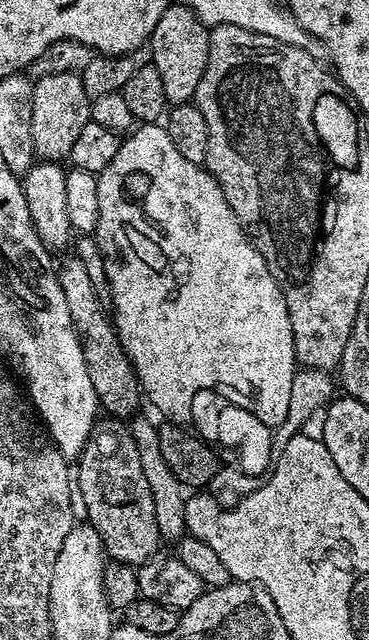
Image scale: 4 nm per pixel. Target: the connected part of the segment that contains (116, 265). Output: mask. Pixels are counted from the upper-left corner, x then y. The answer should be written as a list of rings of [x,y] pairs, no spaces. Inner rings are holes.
[[[142,124],[129,136],[122,138],[120,152],[116,152],[112,164],[108,164],[108,168],[104,168],[98,175],[98,196],[100,212],[96,237],[100,252],[104,256],[104,268],[108,272],[112,321],[118,332],[118,342],[132,364],[145,401],[150,401],[163,414],[163,419],[182,424],[189,419],[190,405],[196,392],[212,389],[227,403],[247,409],[271,428],[281,427],[288,416],[288,404],[292,400],[292,380],[296,373],[292,320],[288,316],[282,290],[276,284],[272,272],[268,272],[268,264],[264,264],[262,254],[256,252],[256,248],[246,237],[232,208],[228,208],[228,200],[224,200],[224,192],[220,192],[218,181],[211,176],[209,170],[184,160],[184,156],[176,152],[176,144],[170,142],[165,125]]]

